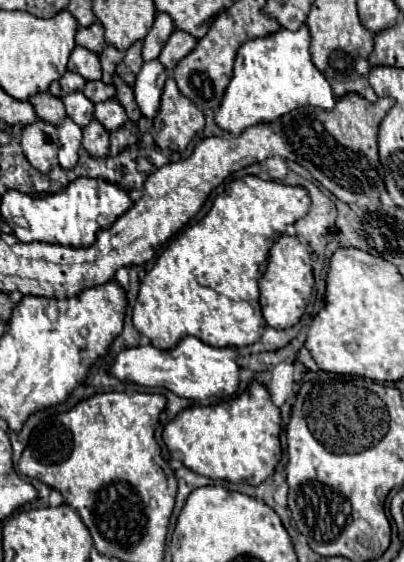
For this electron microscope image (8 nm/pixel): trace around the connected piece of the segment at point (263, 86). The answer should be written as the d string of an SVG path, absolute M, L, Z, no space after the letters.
M302 25L298 31L282 29L270 37L246 41L240 47L234 77L214 121L220 129L240 135L246 127L272 123L298 107L312 105L330 111L334 103L330 83L322 77L322 73L318 73L318 69L314 69L314 63L310 61L310 33L308 27Z

